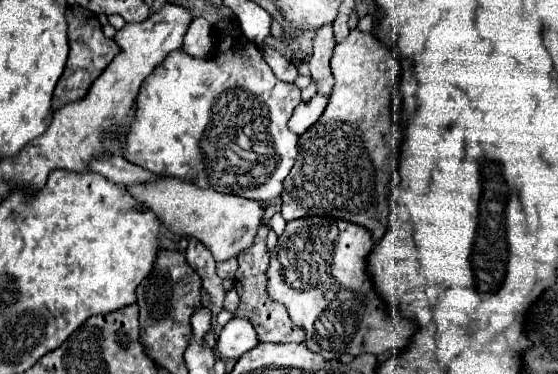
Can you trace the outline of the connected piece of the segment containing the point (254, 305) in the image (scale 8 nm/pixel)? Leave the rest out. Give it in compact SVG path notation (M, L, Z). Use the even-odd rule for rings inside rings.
M259 225L251 249L245 249L237 257L239 259L239 269L237 269L237 275L235 275L235 291L239 293L241 303L239 303L239 309L237 309L235 315L245 317L253 323L259 341L267 341L267 343L303 343L305 341L303 329L299 329L295 323L291 323L285 305L273 301L267 293L267 269L269 269L269 253L267 253L267 245L265 245L267 233L269 233L269 227Z

